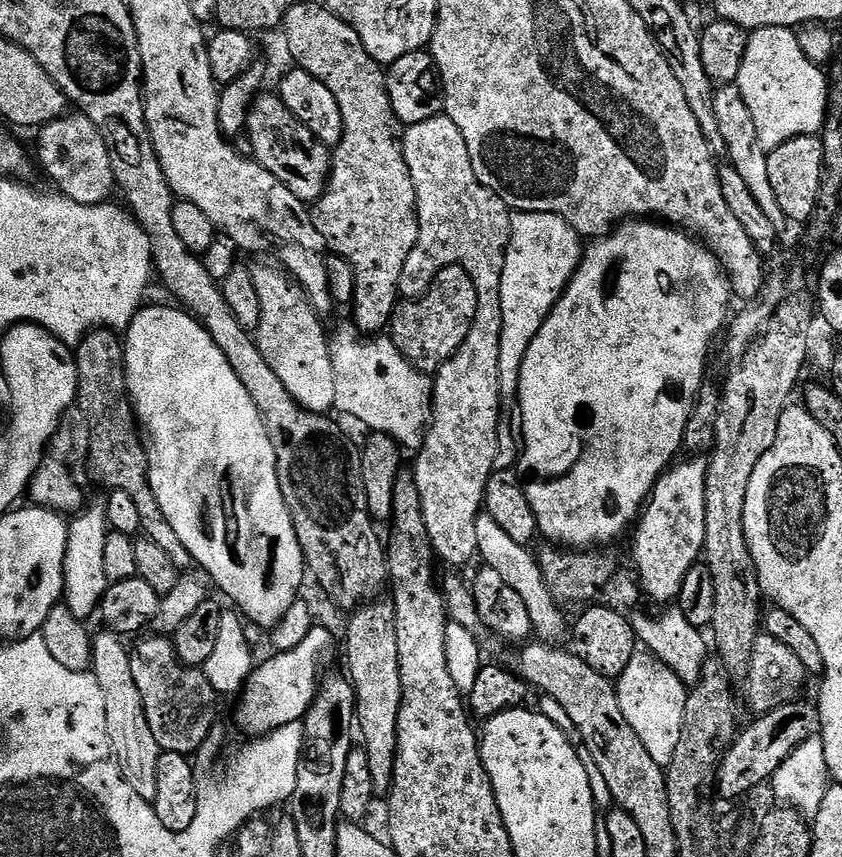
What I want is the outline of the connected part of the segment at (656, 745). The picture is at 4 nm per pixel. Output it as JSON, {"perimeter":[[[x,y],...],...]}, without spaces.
{"perimeter":[[[640,650],[636,651],[634,658],[630,658],[630,666],[615,681],[615,686],[626,722],[630,722],[634,734],[642,738],[642,746],[646,746],[650,758],[654,758],[660,768],[667,769],[670,758],[674,758],[678,737],[682,734],[682,714],[686,714],[689,689],[674,670],[670,670],[670,666]]]}

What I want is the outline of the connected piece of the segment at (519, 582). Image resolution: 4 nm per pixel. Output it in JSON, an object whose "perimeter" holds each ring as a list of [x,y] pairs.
{"perimeter":[[[481,514],[476,519],[476,529],[478,530],[476,550],[479,559],[481,561],[484,559],[483,563],[487,567],[498,570],[499,576],[514,588],[518,598],[522,598],[522,603],[526,606],[527,613],[530,614],[533,633],[544,642],[559,641],[556,639],[563,632],[565,635],[566,620],[564,624],[564,616],[560,613],[561,605],[553,598],[546,586],[539,559],[533,553],[531,556],[525,545],[514,542],[514,538],[510,538],[510,534],[506,534],[506,530],[502,530],[502,526],[498,526],[498,522],[494,522],[494,518],[490,518],[487,514]]]}

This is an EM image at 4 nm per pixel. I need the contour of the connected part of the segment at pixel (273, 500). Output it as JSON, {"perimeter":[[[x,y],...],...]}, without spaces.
{"perimeter":[[[171,306],[172,308],[148,307],[141,307],[137,312],[122,343],[128,397],[132,400],[132,409],[136,411],[136,418],[142,429],[143,439],[146,441],[148,477],[150,486],[154,490],[154,498],[158,498],[158,506],[162,506],[162,514],[166,514],[166,522],[170,522],[170,526],[174,526],[174,534],[178,534],[182,546],[186,546],[193,561],[207,574],[209,581],[215,587],[217,584],[237,604],[233,605],[249,621],[252,619],[258,627],[271,630],[280,623],[286,610],[290,610],[290,606],[294,606],[301,595],[300,583],[303,582],[304,576],[306,580],[306,565],[302,546],[298,542],[292,525],[290,510],[282,498],[282,490],[276,473],[276,451],[270,442],[270,434],[266,430],[258,406],[254,406],[254,398],[250,398],[250,394],[246,394],[246,386],[242,386],[242,382],[238,382],[238,374],[234,374],[234,370],[230,370],[230,362],[226,362],[226,354],[222,354],[222,350],[218,350],[214,338],[210,338],[210,334],[204,329],[203,324],[195,316],[176,306]]]}

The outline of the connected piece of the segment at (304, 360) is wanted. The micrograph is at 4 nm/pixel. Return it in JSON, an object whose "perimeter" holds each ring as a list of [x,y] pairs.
{"perimeter":[[[279,267],[252,268],[254,286],[262,306],[262,322],[254,339],[266,358],[270,370],[278,374],[282,386],[290,390],[290,398],[308,412],[328,414],[336,408],[336,383],[330,336],[324,333],[321,313],[312,308],[307,294]]]}

